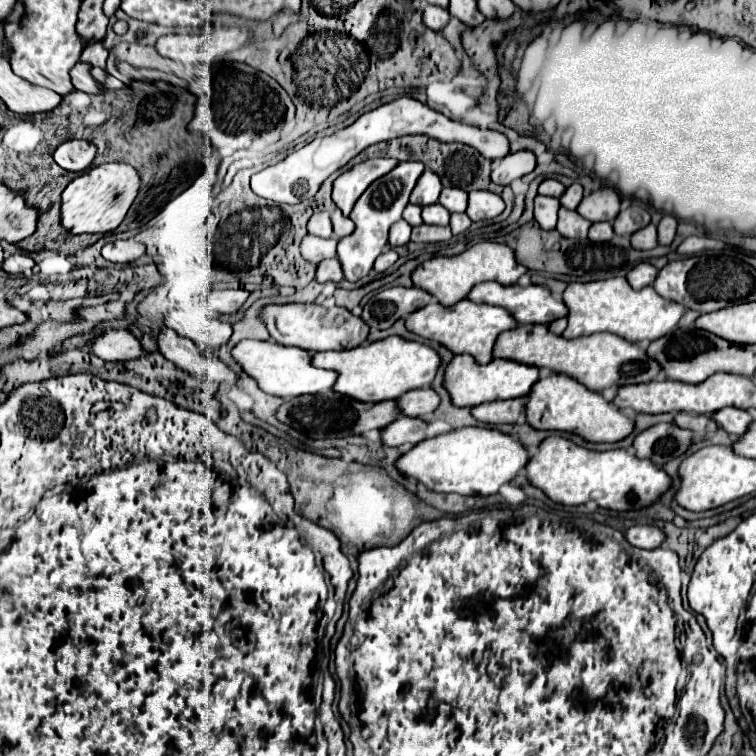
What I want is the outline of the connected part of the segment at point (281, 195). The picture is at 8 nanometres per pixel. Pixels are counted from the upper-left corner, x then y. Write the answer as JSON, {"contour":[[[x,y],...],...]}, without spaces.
{"contour":[[[403,96],[397,98],[389,104],[383,104],[371,112],[365,112],[363,116],[359,116],[351,126],[325,136],[325,138],[315,138],[309,144],[305,144],[303,148],[295,150],[293,154],[289,154],[285,160],[277,162],[275,166],[269,166],[257,174],[251,176],[251,190],[267,200],[273,202],[285,202],[285,204],[297,204],[305,198],[313,198],[317,194],[317,190],[321,188],[321,184],[339,168],[343,168],[351,158],[355,158],[361,150],[365,150],[371,144],[377,142],[385,142],[391,138],[399,138],[399,136],[407,136],[407,134],[427,134],[439,142],[461,142],[467,146],[473,146],[475,150],[479,150],[481,156],[489,158],[489,160],[497,160],[497,158],[505,158],[509,154],[509,140],[505,138],[505,134],[495,132],[495,130],[483,130],[477,126],[467,126],[461,122],[455,122],[447,116],[443,116],[441,112],[429,108],[427,104],[421,104],[415,98]]]}

